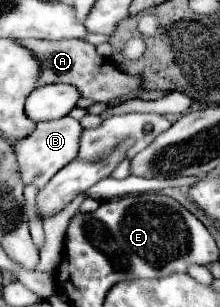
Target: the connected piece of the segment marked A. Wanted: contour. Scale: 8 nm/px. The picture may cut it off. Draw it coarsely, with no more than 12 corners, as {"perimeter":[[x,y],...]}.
{"perimeter":[[21,39],[41,63],[37,83],[69,83],[107,103],[137,93],[139,77],[121,73],[79,39]]}

